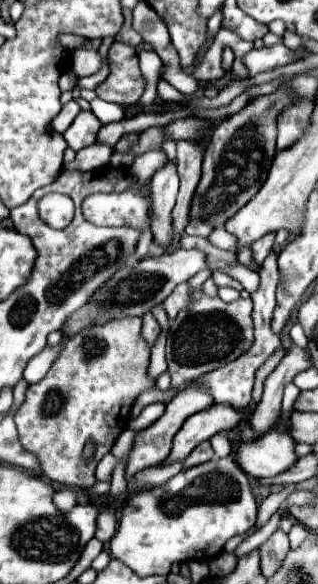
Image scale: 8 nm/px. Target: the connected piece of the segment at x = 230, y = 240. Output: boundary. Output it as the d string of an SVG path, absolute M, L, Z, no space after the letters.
M215 228L209 235L208 240L211 244L223 250L236 252L238 241L235 236L229 234L224 228Z

